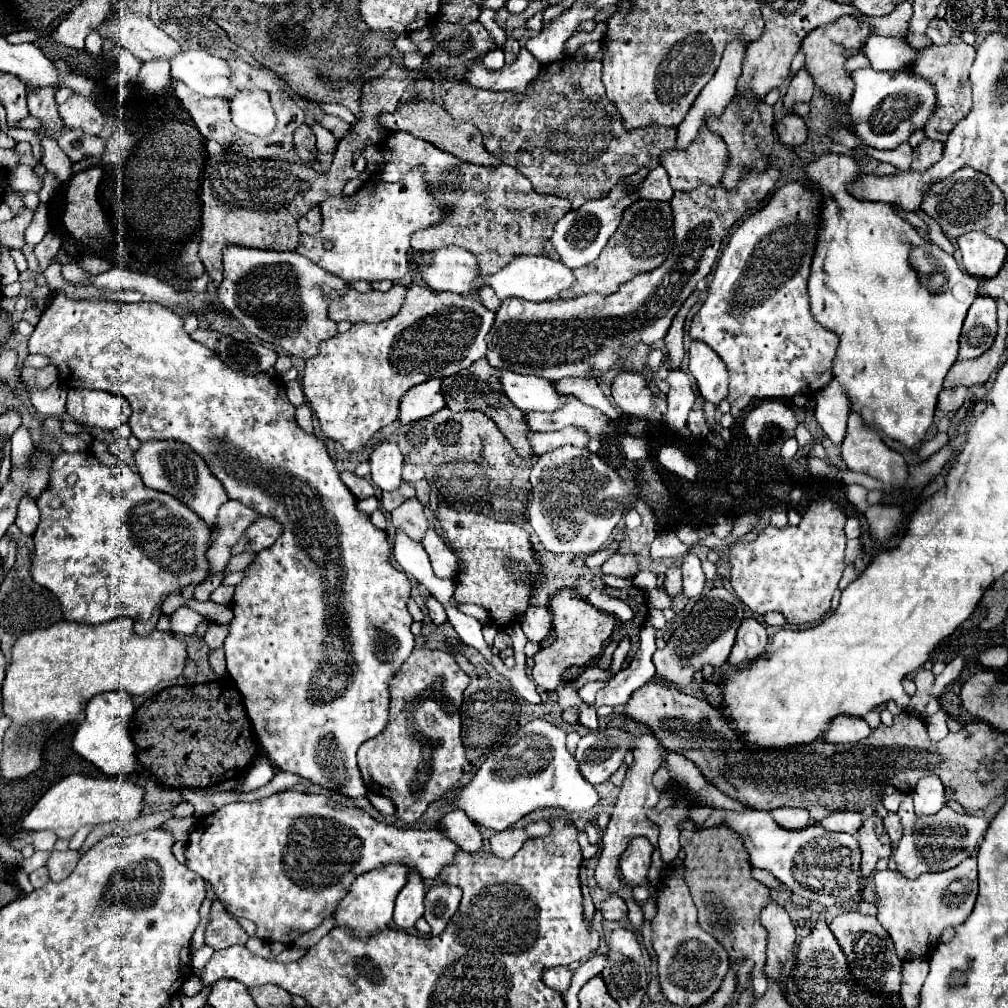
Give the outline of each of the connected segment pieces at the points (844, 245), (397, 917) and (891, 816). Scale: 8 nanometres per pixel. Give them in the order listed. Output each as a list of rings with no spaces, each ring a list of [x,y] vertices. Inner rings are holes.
[[[826,154],[814,160],[806,172],[806,182],[822,190],[826,204],[822,208],[822,228],[812,260],[808,292],[814,320],[840,338],[834,358],[834,378],[848,394],[850,412],[856,412],[864,424],[880,428],[888,438],[914,448],[922,444],[928,428],[932,426],[938,394],[944,388],[948,370],[958,360],[962,322],[976,298],[978,280],[960,270],[950,254],[922,238],[916,228],[894,212],[892,204],[864,202],[850,196],[846,192],[846,184],[862,174],[860,164],[854,158]],[[914,248],[922,248],[926,256],[934,258],[940,274],[918,274],[910,262]]]
[[[414,868],[408,874],[406,886],[400,890],[396,898],[396,908],[394,908],[394,924],[408,930],[414,928],[416,920],[422,918],[424,914],[424,896],[426,896],[426,886],[420,876],[420,872]]]
[[[888,812],[888,816],[884,818],[884,830],[890,836],[892,846],[894,846],[900,840],[900,834],[902,834],[902,824],[900,824],[900,818],[898,818],[896,812]]]

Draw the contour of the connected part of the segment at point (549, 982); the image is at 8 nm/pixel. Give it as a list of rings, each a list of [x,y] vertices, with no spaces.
[[[558,966],[558,968],[544,972],[546,986],[550,986],[552,990],[556,990],[560,994],[564,994],[570,988],[570,980],[572,980],[572,972],[566,966]]]

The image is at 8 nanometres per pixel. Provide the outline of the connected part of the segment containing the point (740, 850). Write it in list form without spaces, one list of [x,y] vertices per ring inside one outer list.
[[[718,826],[718,832],[682,832],[680,844],[686,852],[686,882],[698,908],[700,926],[714,934],[728,950],[730,968],[738,974],[738,988],[748,988],[748,984],[752,984],[754,994],[762,996],[766,992],[762,966],[766,962],[768,932],[760,924],[760,906],[764,906],[764,898],[770,890],[752,878],[748,852],[740,838],[730,834],[728,828]]]

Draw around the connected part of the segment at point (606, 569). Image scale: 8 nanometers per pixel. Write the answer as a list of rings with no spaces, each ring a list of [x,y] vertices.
[[[612,554],[604,564],[602,564],[604,574],[614,574],[620,578],[626,578],[630,574],[638,572],[638,560],[630,554]]]

